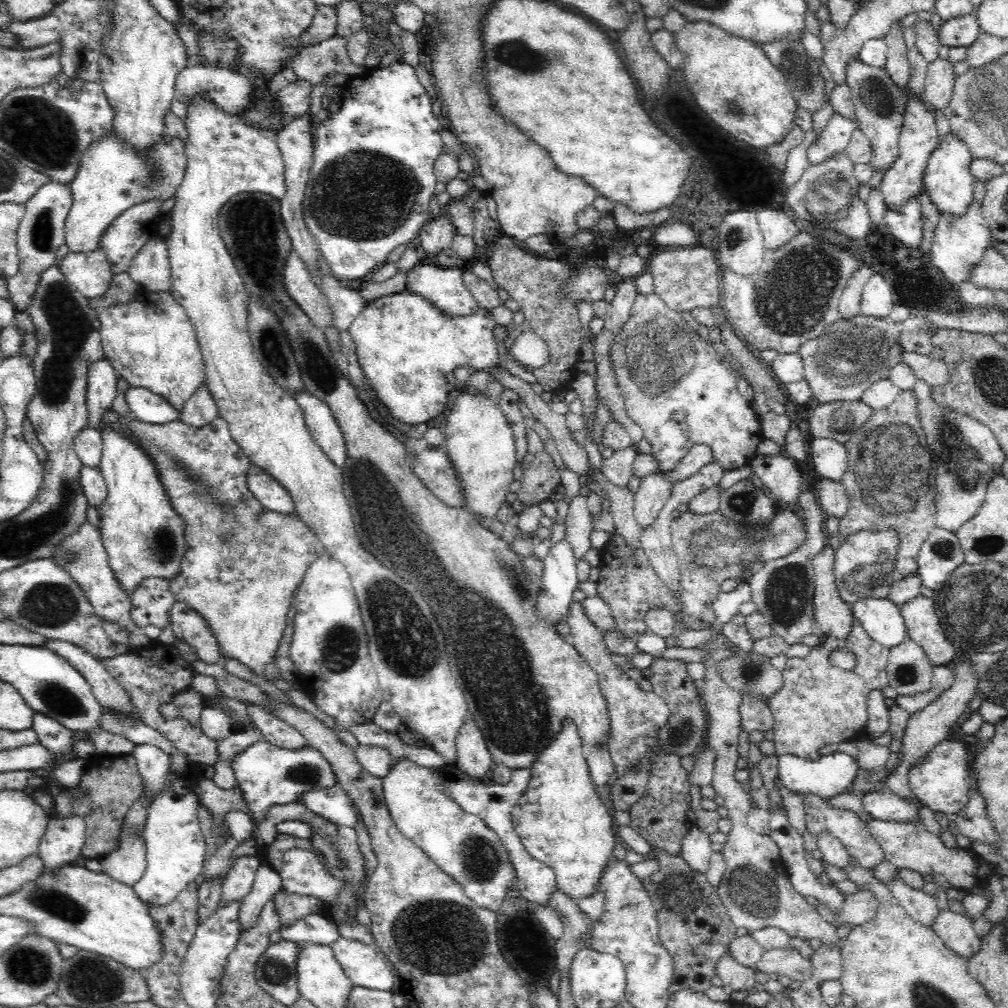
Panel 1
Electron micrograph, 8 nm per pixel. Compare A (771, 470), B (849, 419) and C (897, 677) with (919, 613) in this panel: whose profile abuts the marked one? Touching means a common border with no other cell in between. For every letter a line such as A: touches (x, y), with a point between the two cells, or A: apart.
A: apart
B: apart
C: touches (921, 647)

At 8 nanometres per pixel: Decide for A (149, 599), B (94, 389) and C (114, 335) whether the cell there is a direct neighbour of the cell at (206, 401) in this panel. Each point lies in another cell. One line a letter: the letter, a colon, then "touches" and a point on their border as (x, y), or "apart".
A: apart
B: apart
C: touches (189, 396)

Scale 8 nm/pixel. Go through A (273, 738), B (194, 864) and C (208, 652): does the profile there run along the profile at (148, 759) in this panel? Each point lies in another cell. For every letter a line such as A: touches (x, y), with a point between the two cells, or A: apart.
A: apart
B: touches (164, 782)
C: apart

